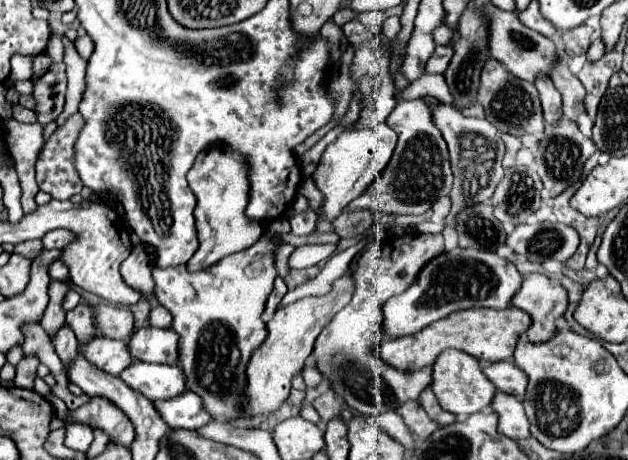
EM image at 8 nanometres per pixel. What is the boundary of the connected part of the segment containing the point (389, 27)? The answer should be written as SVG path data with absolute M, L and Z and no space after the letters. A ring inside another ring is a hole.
M391 16L388 17L388 19L384 19L382 33L384 33L390 41L395 41L398 31L400 31L400 16Z

